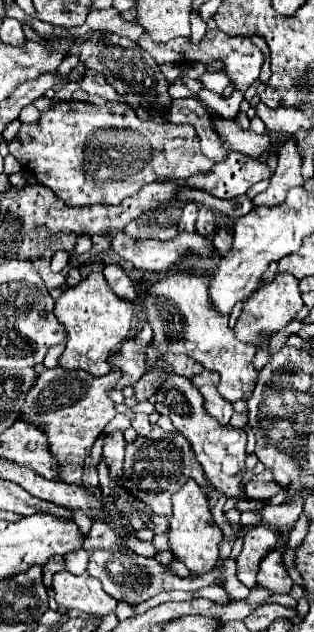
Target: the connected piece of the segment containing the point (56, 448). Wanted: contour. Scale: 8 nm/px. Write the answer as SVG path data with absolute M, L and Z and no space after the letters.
M53 367L45 369L27 393L25 405L19 411L19 421L33 425L47 435L49 451L59 465L59 479L63 483L83 485L83 461L105 425L117 415L107 393L115 389L119 377L119 371L111 371L105 377L93 377L85 375L85 371L65 371L63 367Z

